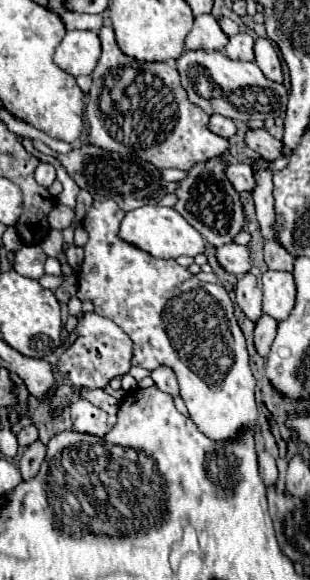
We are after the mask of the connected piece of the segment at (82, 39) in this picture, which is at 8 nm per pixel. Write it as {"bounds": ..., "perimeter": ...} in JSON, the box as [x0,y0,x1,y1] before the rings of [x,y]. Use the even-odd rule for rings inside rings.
{"bounds":[53,31,101,75],"perimeter":[[[69,31],[55,51],[53,61],[69,75],[91,75],[101,55],[99,37],[93,31]]]}

